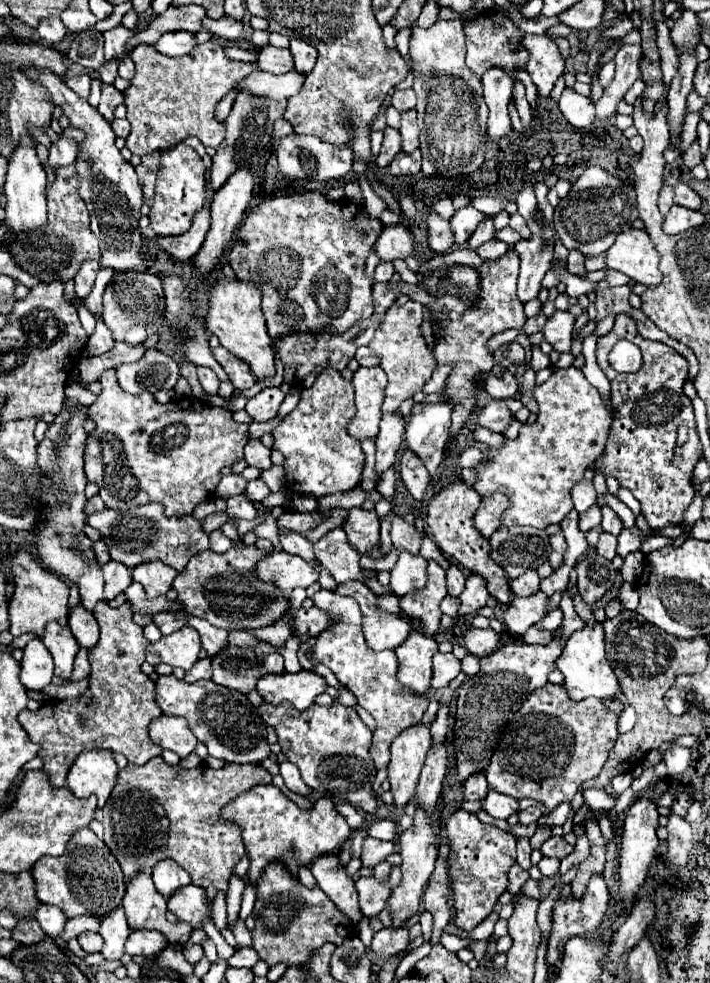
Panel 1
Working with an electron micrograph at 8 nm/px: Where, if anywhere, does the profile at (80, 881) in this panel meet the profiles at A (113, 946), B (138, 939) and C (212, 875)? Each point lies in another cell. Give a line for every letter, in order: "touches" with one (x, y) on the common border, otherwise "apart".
A: touches (111, 911)
B: apart
C: touches (115, 858)

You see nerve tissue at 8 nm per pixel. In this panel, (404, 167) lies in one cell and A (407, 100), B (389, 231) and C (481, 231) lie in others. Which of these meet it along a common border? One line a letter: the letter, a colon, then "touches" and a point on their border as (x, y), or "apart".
A: apart
B: apart
C: apart

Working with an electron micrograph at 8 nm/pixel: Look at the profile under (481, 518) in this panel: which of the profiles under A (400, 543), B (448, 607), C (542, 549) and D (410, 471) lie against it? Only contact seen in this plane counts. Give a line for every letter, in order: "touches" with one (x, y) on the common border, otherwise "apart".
A: apart
B: apart
C: touches (494, 530)
D: apart

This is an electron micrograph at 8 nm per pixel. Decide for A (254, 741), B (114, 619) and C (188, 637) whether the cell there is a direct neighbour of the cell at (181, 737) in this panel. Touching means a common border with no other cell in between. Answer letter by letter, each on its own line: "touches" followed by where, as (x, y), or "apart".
A: touches (187, 724)
B: touches (149, 733)
C: apart

